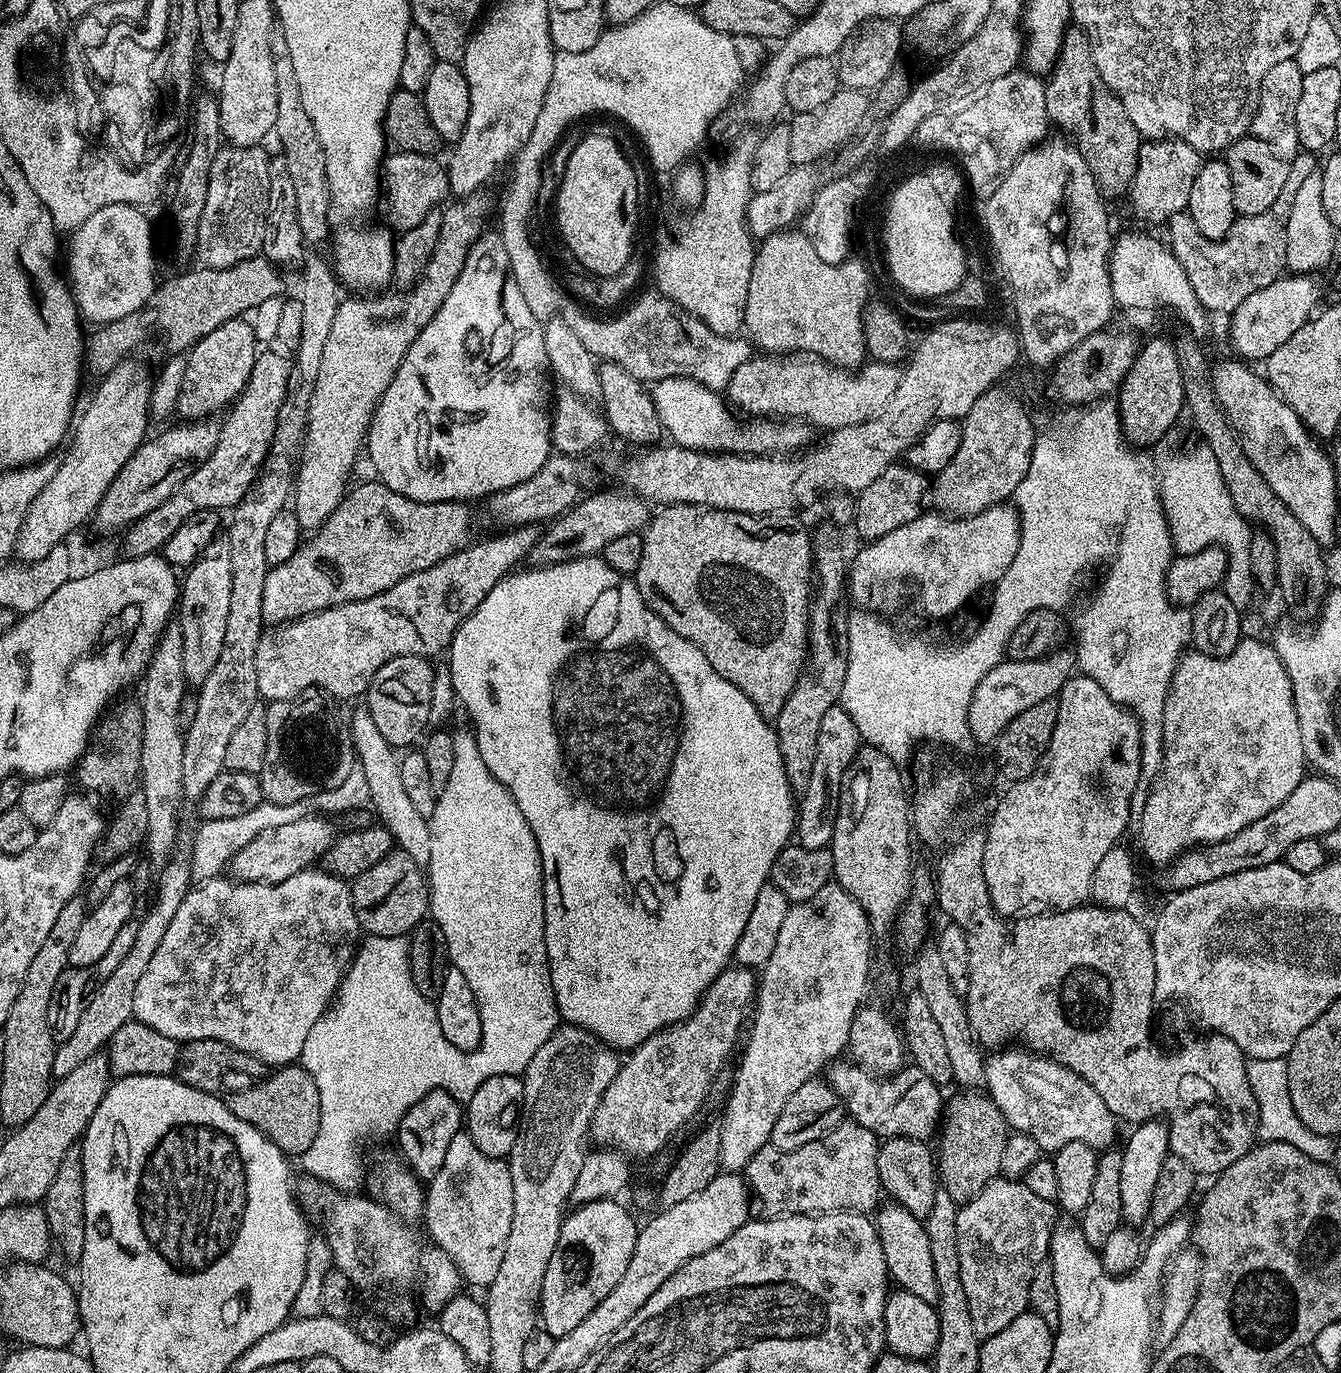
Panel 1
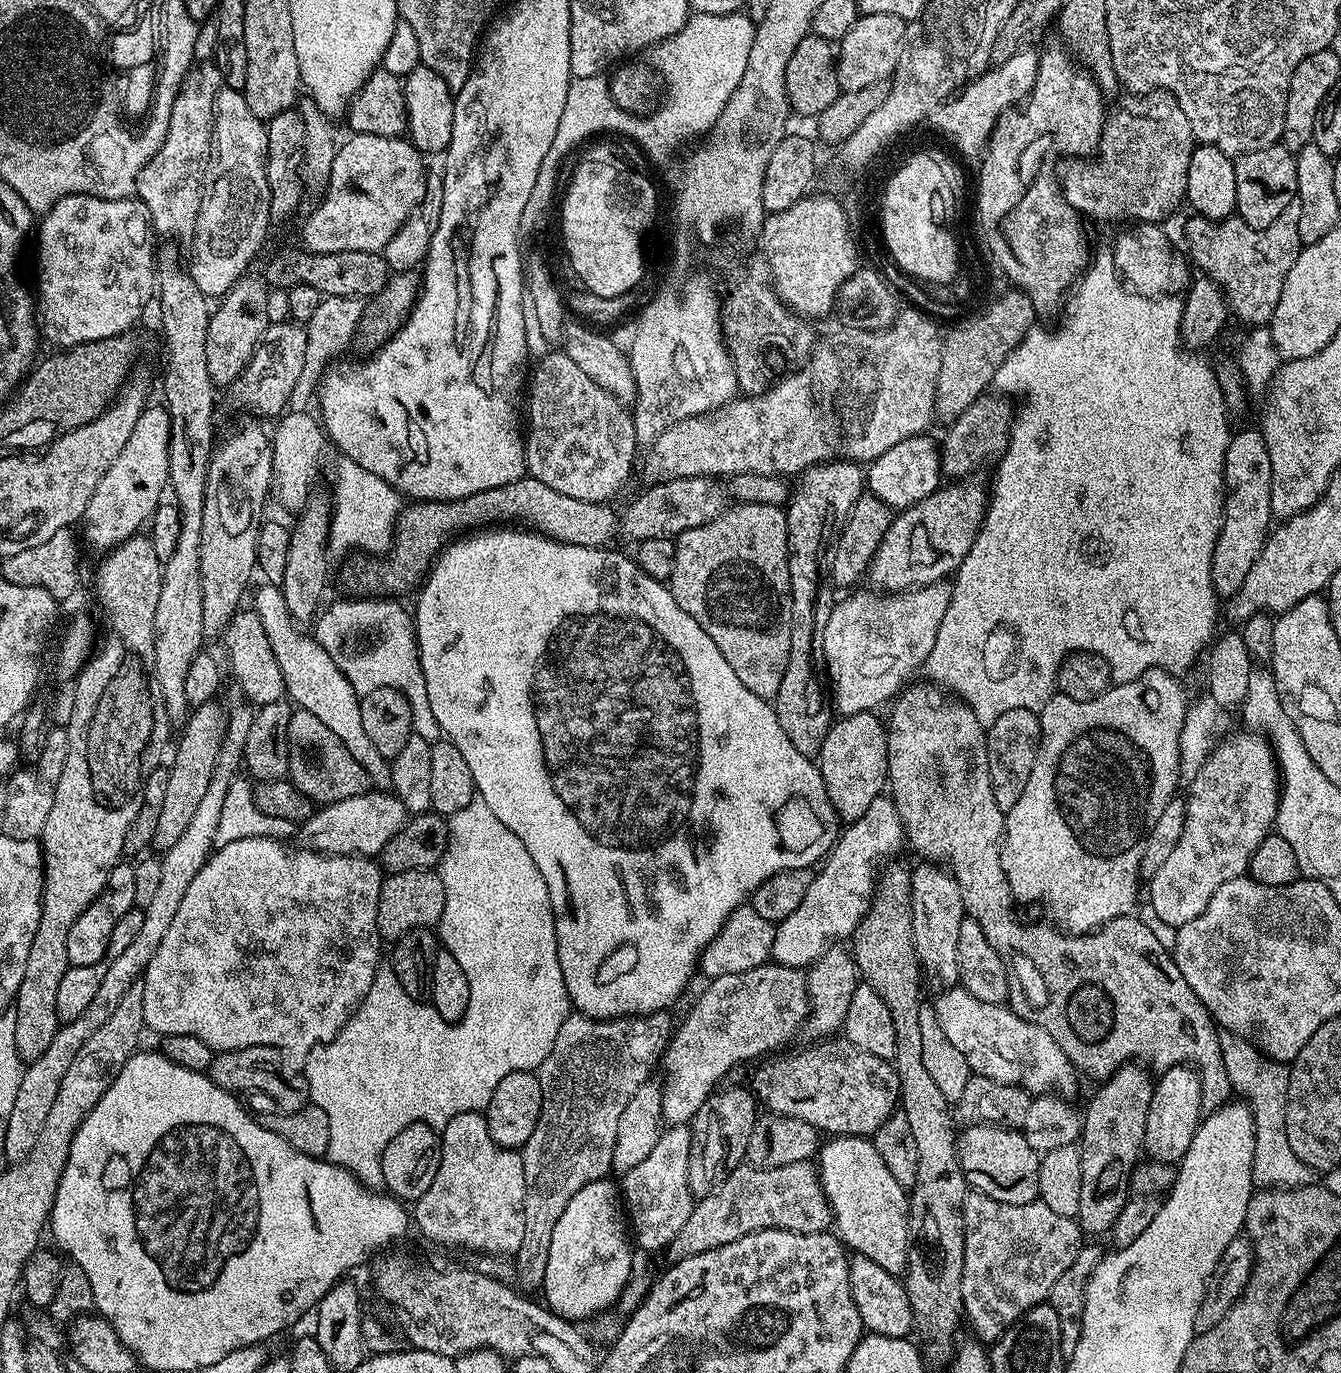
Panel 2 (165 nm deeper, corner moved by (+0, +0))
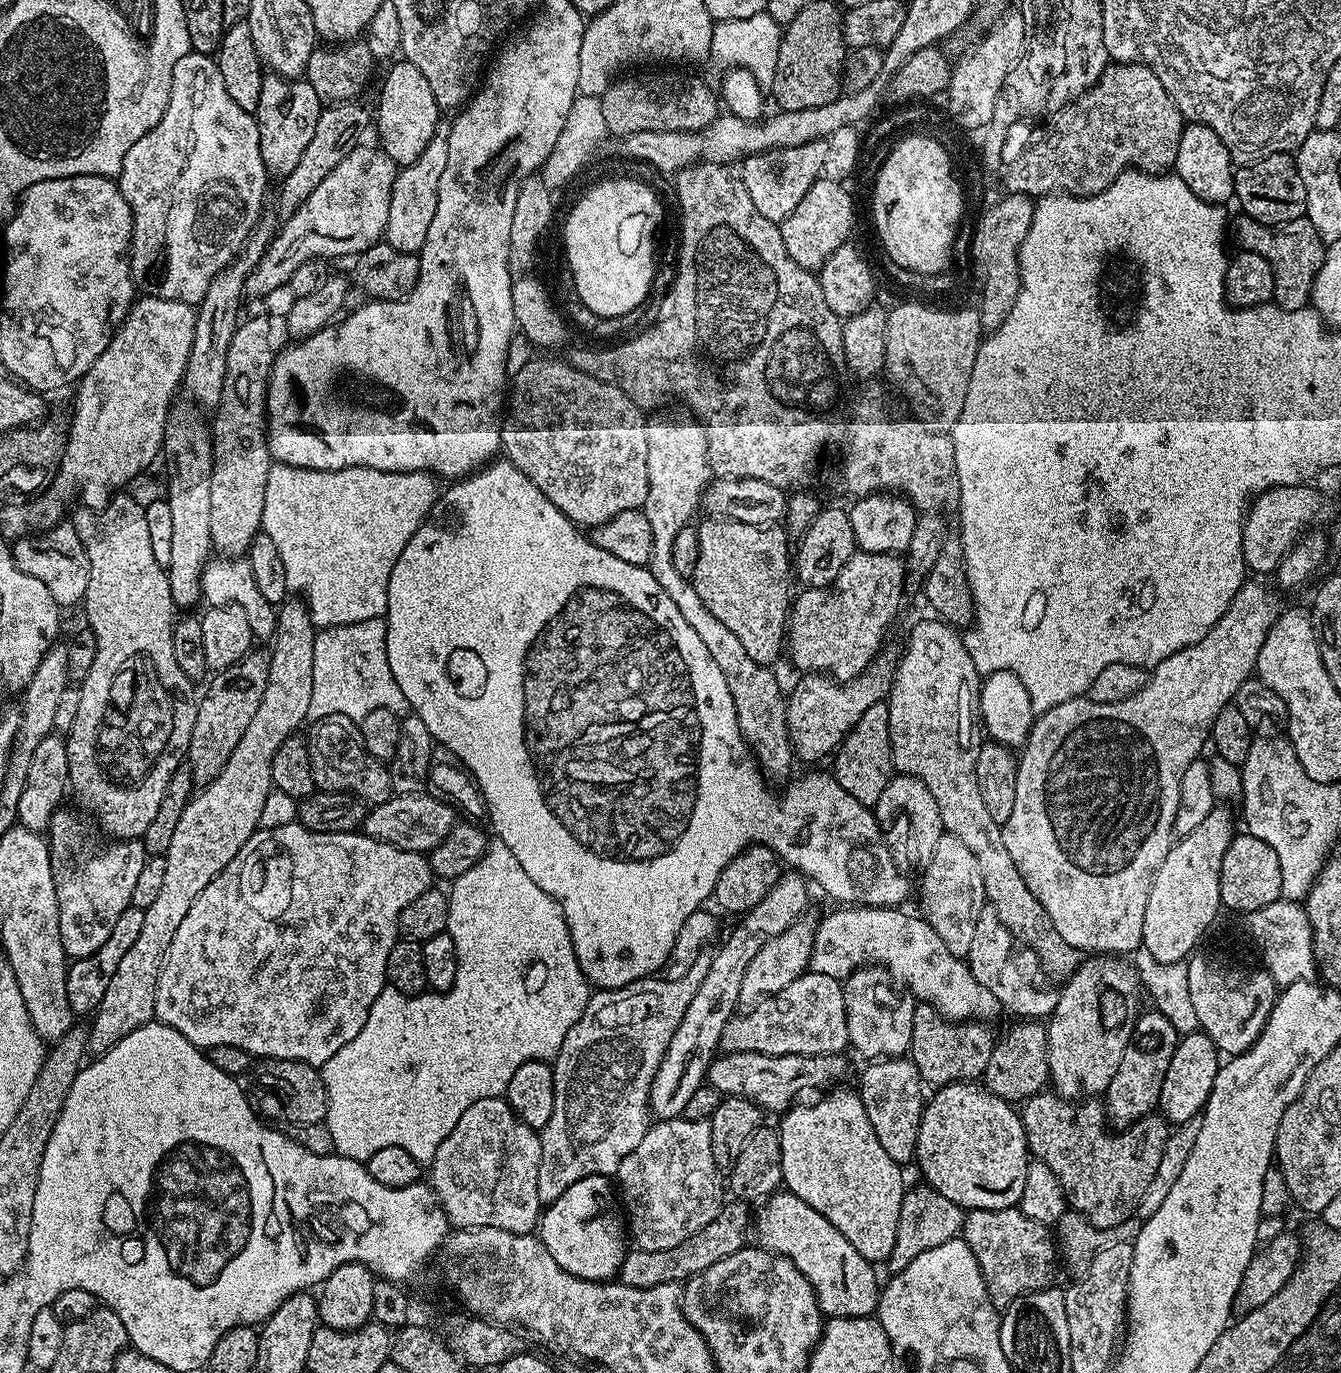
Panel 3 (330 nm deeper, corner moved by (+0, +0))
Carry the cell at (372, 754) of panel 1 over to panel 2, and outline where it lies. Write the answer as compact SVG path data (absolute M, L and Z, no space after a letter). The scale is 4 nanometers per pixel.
M267 582L261 583L253 598L251 607L258 614L262 622L262 630L266 638L270 638L270 646L274 650L274 658L278 658L278 668L282 670L284 678L284 690L287 699L301 712L314 714L325 726L330 726L338 738L354 754L356 761L366 770L369 781L377 789L384 790L391 785L392 770L389 760L382 754L378 754L374 742L370 742L365 727L362 726L362 710L360 709L361 697L350 686L346 674L326 654L326 650L316 641L315 635L303 632L301 625L286 610L284 595L280 593L279 587Z

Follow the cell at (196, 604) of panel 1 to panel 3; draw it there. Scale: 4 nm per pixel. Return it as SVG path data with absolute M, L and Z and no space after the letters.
M267 315L252 316L249 320L241 319L234 330L234 338L230 338L230 350L226 350L226 378L222 386L222 398L214 409L216 417L210 420L210 431L212 433L212 477L210 478L210 538L212 547L221 557L240 558L247 553L250 542L256 533L261 531L262 522L262 502L266 502L266 478L270 474L274 463L272 456L268 453L268 421L266 419L266 409L264 403L268 397L268 375L272 369L274 359L274 347L272 348L272 324L273 321Z

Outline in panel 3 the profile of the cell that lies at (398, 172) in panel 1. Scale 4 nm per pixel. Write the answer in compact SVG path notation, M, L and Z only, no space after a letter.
M361 144L352 150L322 180L321 185L314 190L313 194L310 194L310 198L279 225L276 236L269 242L267 250L262 254L256 271L246 278L243 295L247 299L249 297L256 302L262 302L266 294L272 293L278 286L289 283L294 270L298 270L298 266L302 266L308 260L329 258L328 256L355 258L370 246L381 243L390 212L390 190L393 189L397 171L396 163L379 147L373 146L372 148L367 144Z

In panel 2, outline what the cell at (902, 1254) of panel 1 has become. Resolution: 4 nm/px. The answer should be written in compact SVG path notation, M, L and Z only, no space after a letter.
M832 1136L819 1145L818 1171L820 1185L828 1199L828 1205L832 1208L835 1235L844 1241L845 1245L855 1255L870 1258L870 1262L878 1262L882 1270L889 1272L891 1276L900 1278L908 1271L908 1198L909 1193L898 1181L886 1162L878 1155L878 1150L872 1145L867 1136Z

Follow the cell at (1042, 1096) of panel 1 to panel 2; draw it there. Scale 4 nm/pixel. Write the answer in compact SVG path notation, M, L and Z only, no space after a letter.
M948 986L943 991L934 1001L938 1026L942 1026L946 1038L964 1055L975 1075L1013 1084L1033 1094L1048 1094L1071 1086L1072 1063L1042 1026L1024 1020L1004 1004L974 998L963 986Z

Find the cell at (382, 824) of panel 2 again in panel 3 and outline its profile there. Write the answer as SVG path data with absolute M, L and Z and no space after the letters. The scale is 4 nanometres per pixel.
M393 794L386 802L367 809L362 825L364 835L398 846L407 852L429 853L457 823L457 813L431 794Z

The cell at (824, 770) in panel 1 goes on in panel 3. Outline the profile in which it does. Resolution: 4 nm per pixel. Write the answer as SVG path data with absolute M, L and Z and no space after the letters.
M887 703L870 706L870 710L858 718L855 726L848 731L847 738L836 749L835 760L834 775L838 786L842 786L850 798L858 798L858 802L875 806L878 798L882 798L882 790L886 790L894 775L890 750L890 710Z

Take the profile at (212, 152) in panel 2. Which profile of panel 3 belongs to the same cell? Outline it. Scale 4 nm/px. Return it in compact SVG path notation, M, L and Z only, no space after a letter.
M191 51L174 62L166 114L162 114L162 122L154 130L142 134L126 150L118 183L132 207L133 284L144 296L199 305L210 282L214 282L214 274L238 255L256 228L265 211L264 187L270 183L262 162L256 117L226 94L226 82L222 82L220 68L212 56Z

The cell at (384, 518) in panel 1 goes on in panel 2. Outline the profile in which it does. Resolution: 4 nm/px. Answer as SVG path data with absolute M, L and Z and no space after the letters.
M527 474L506 486L482 490L461 500L412 502L409 505L396 520L396 535L392 537L392 547L386 555L383 558L362 558L364 560L356 560L349 566L348 584L356 591L353 593L368 598L376 598L381 594L400 594L396 592L411 593L428 575L450 538L465 530L479 529L476 528L479 524L492 526L497 522L511 522L535 530L549 540L587 548L611 545L612 535L615 537L618 532L618 512L611 508L611 503L595 504L582 502L582 498L569 498L567 494L546 486L546 482L538 482L538 478Z

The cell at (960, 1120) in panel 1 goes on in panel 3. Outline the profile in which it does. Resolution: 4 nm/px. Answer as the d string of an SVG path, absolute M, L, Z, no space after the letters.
M1028 1018L1023 1022L1016 1022L1001 1040L999 1037L993 1043L990 1062L986 1062L982 1083L985 1088L998 1094L998 1098L1009 1102L1023 1102L1035 1096L1037 1092L1045 1091L1049 1083L1045 1025Z

